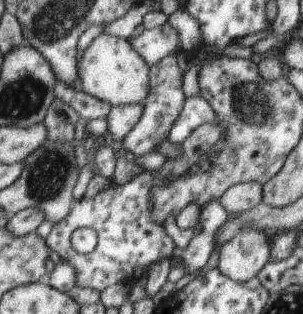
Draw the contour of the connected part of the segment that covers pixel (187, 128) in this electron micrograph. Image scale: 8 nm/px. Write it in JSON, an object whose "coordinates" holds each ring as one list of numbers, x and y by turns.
{"coordinates":[[202,96,188,97,184,100,184,107,180,111,180,117,172,125,168,140,172,143,184,143,192,131,198,129,204,123,218,123,216,113]]}

